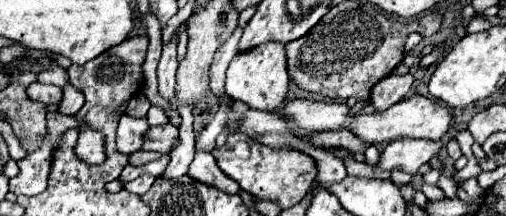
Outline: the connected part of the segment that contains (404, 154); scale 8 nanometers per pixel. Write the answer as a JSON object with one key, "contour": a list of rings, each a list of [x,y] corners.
{"contour":[[[397,139],[389,143],[381,151],[379,167],[383,169],[401,169],[409,175],[415,175],[417,169],[427,163],[433,155],[441,151],[441,141],[429,141],[429,139]]]}

